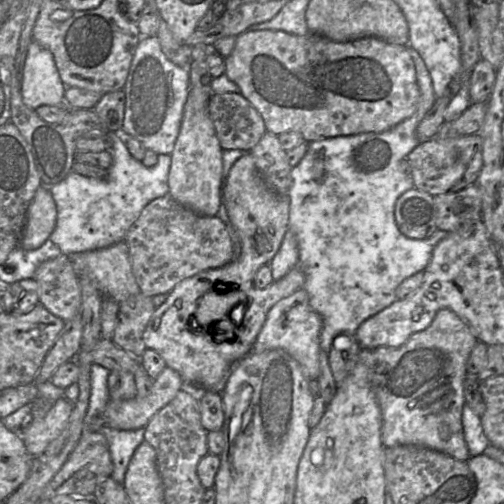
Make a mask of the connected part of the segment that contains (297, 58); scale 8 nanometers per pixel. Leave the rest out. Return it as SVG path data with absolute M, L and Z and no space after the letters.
M247 30L236 37L232 53L225 58L224 74L239 87L240 94L243 95L261 115L267 132L274 135L280 135L286 132L297 132L302 135L305 142L319 141L338 136L388 131L409 118L416 111L420 97L416 70L408 50L408 45L389 44L375 37L362 37L348 42L335 42L325 36L312 32L307 35L293 35L277 30Z

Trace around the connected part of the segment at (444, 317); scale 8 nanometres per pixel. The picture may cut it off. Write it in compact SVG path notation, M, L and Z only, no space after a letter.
M444 308L437 312L428 328L411 335L402 346L360 350L359 360L367 367L382 414L381 441L384 448L409 445L442 452L460 461L470 458L461 417L465 404L463 387L466 363L477 341L470 326L454 311Z

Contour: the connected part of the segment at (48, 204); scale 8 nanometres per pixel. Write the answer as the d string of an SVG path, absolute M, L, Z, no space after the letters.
M40 186L31 201L19 246L25 250L35 250L49 239L55 229L57 208L49 187Z

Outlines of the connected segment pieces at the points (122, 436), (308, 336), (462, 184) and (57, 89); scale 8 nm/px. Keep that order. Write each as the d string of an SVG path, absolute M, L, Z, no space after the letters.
M104 426L98 432L102 433L108 441L114 465L111 477L123 485L128 464L137 447L144 441L145 428L117 430L109 426Z
M300 289L278 301L269 310L265 323L252 346L251 353L282 349L300 364L303 375L306 378L317 380L319 375L320 333L322 327L323 319L310 306L307 291Z
M480 134L458 138L441 139L433 137L411 151L406 159L411 167L410 177L414 187L432 196L457 192L476 184L483 164L483 140Z
M32 41L22 77L21 95L24 104L32 110L42 105L65 106L65 89L53 54Z

